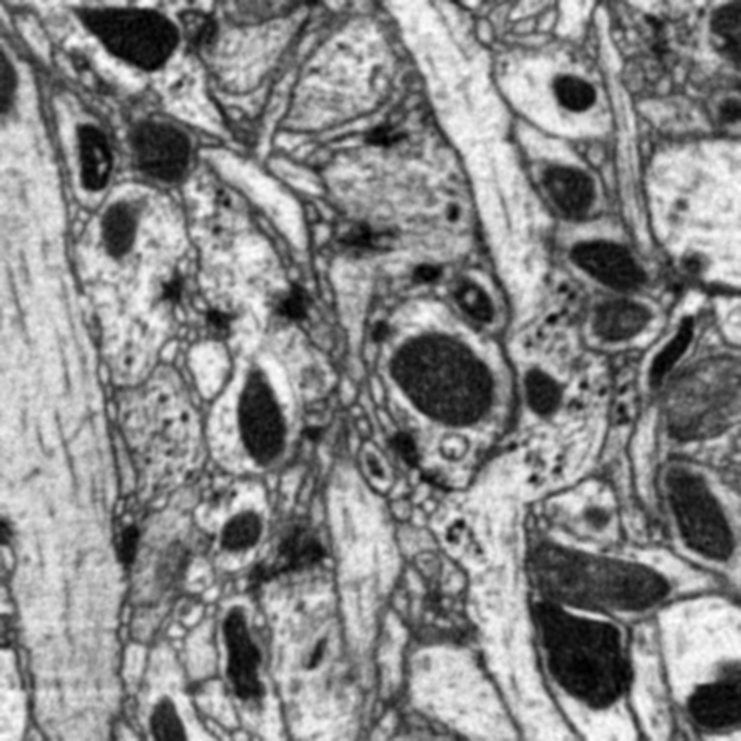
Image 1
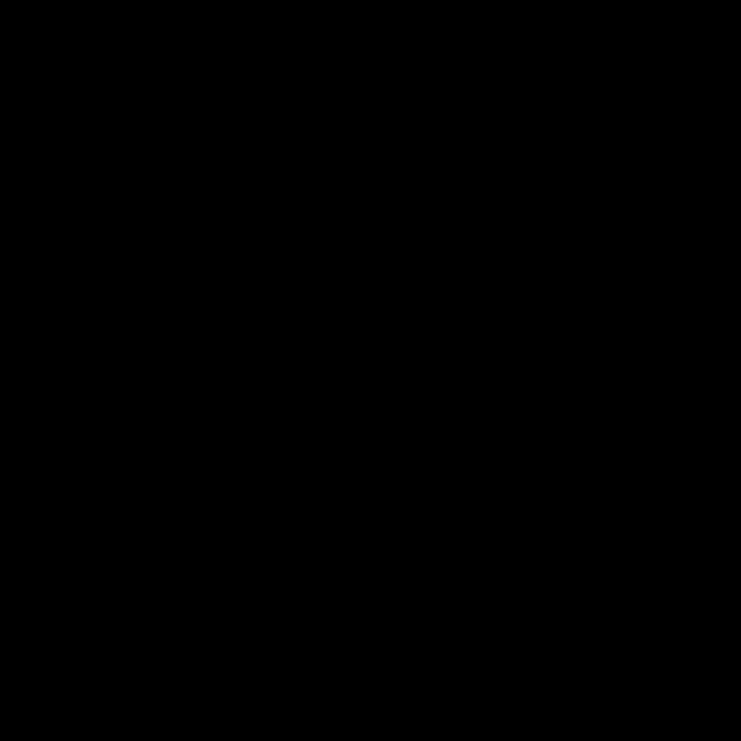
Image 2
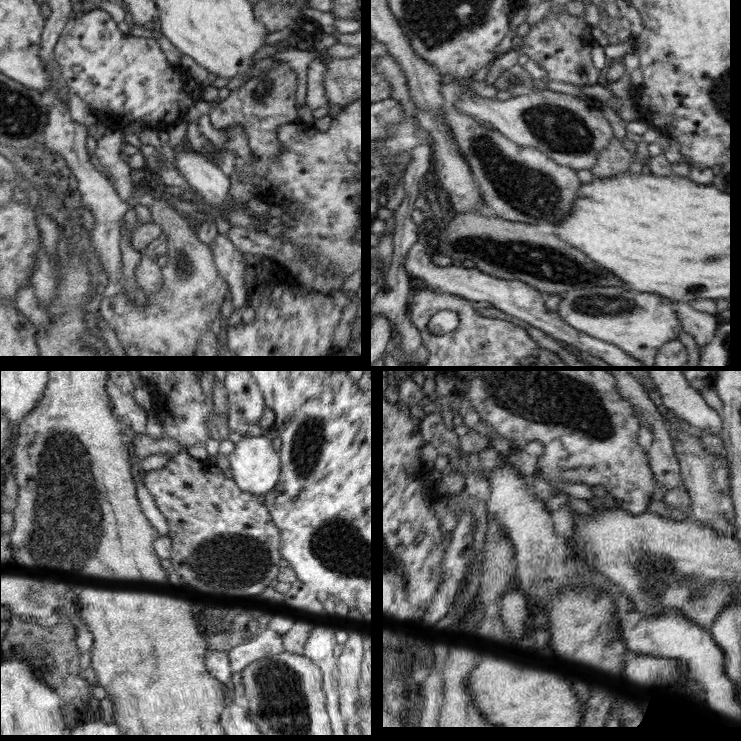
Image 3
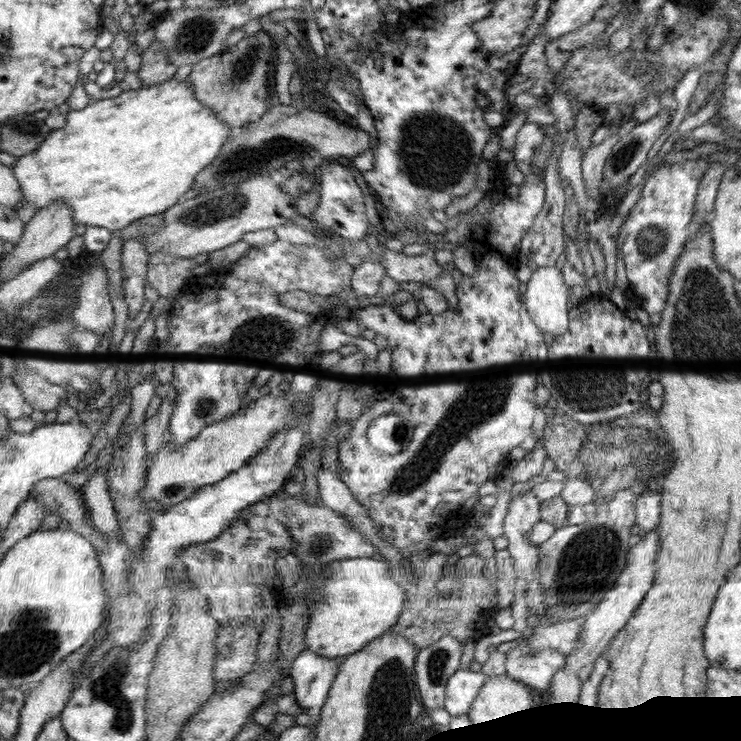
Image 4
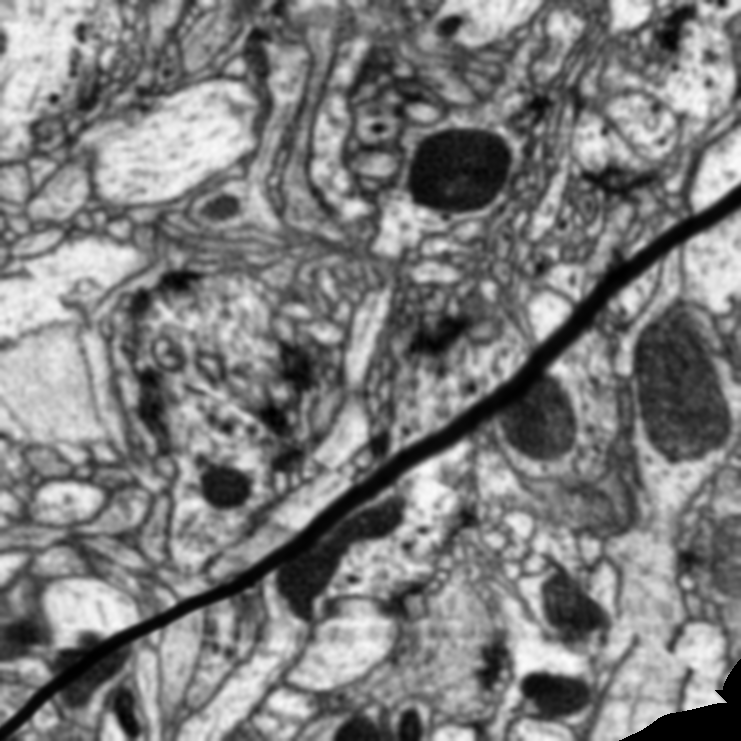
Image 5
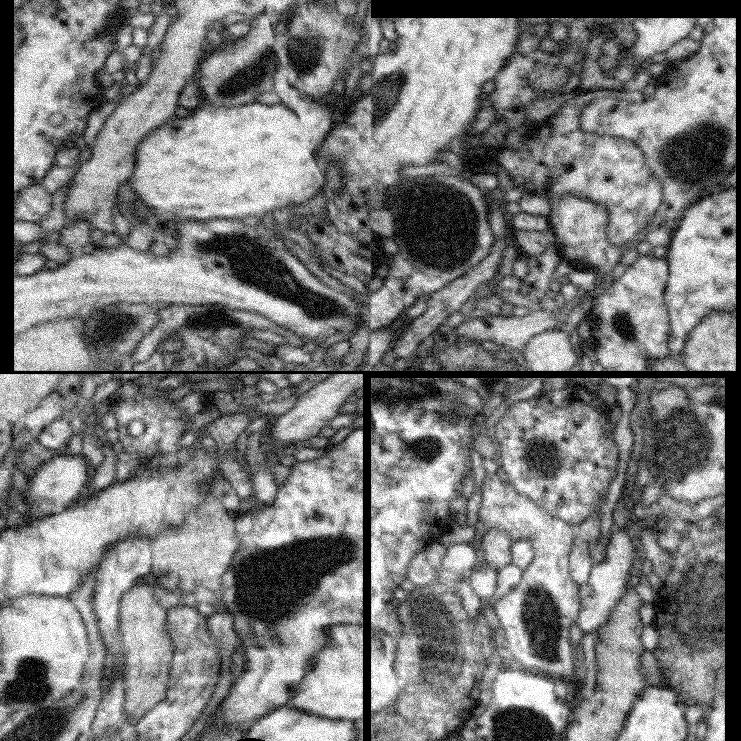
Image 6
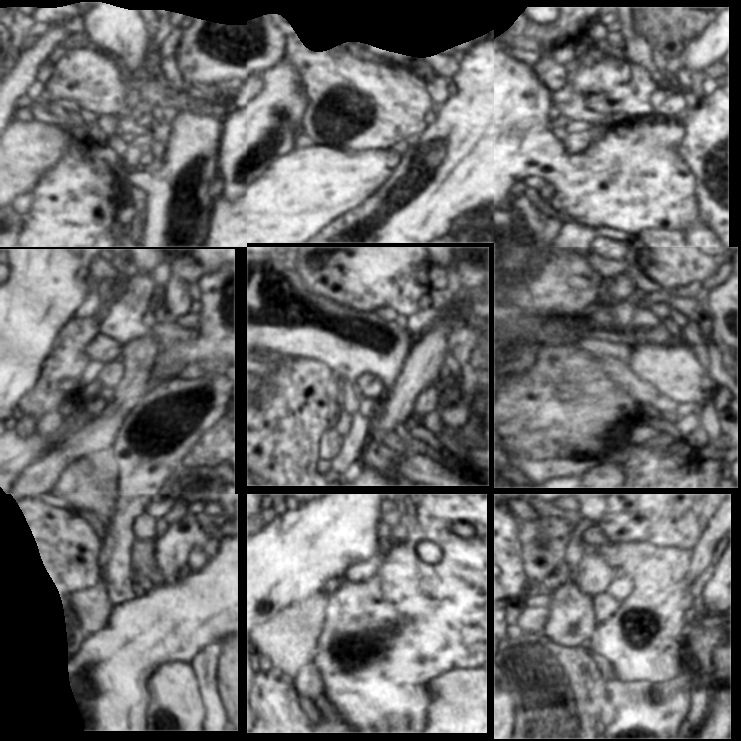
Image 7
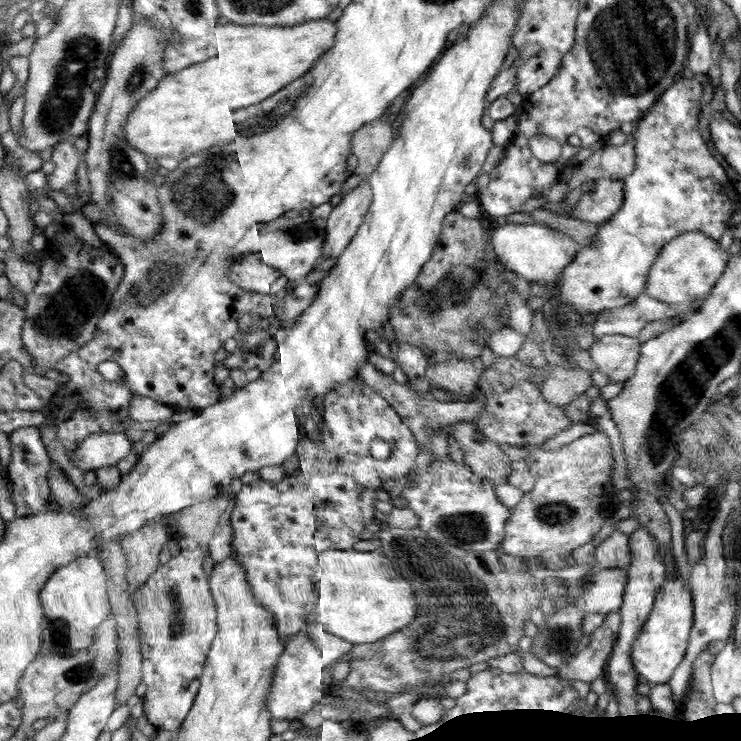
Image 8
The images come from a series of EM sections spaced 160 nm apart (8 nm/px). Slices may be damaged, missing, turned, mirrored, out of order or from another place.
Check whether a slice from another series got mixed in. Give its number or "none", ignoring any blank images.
none

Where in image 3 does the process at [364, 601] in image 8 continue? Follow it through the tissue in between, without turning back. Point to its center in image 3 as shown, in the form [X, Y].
[510, 680]

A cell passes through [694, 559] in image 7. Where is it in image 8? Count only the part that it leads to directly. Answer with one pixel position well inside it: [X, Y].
[615, 354]

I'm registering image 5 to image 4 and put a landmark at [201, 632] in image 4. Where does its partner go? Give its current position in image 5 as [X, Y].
[187, 651]

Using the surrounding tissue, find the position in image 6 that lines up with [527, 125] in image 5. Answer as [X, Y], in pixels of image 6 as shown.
[495, 181]

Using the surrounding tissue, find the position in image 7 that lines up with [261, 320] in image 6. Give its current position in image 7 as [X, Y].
[305, 357]

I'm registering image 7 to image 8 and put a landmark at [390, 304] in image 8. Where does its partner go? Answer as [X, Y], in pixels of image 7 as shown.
[498, 429]

